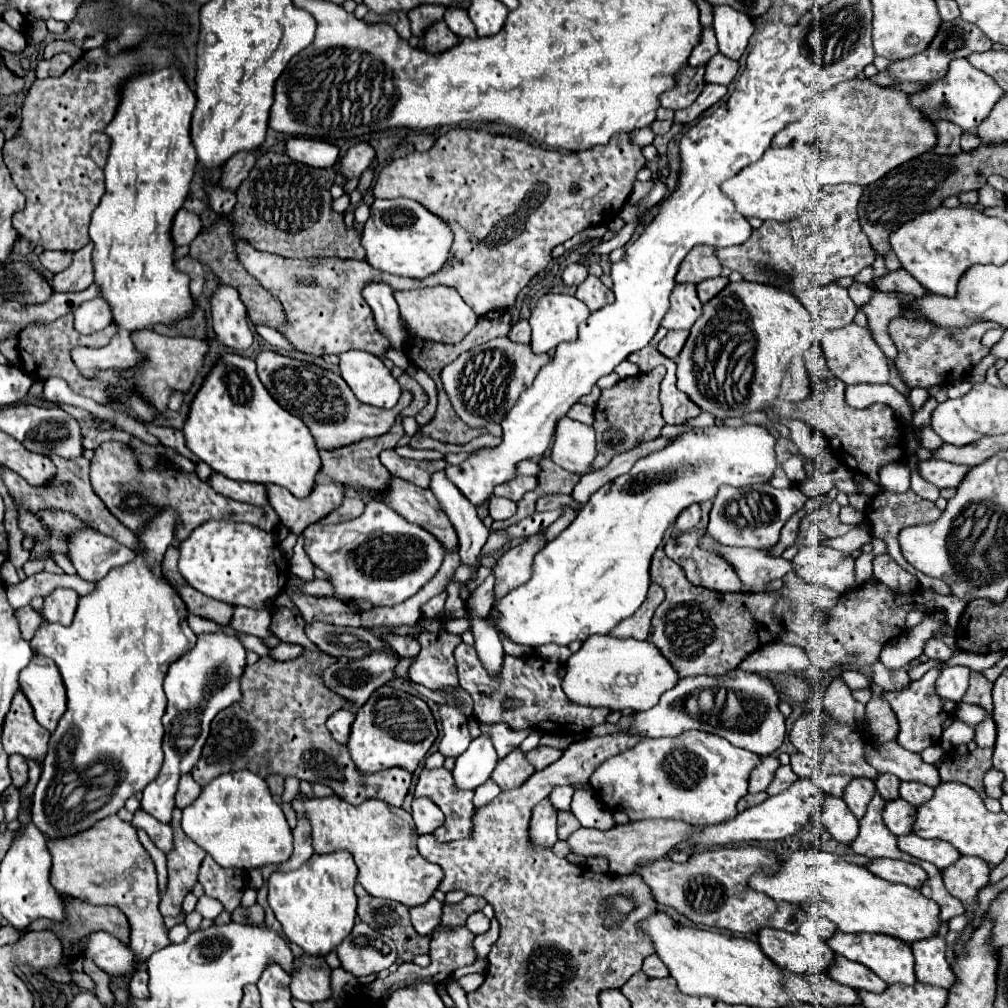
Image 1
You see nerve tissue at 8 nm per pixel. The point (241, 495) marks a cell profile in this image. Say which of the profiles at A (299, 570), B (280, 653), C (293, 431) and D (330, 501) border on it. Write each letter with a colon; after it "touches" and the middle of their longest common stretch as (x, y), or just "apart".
A: apart
B: apart
C: touches (239, 481)
D: touches (267, 496)

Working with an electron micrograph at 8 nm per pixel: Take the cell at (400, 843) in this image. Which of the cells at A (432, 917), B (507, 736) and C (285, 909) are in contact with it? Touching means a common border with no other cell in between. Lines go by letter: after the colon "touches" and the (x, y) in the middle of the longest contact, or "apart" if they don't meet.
A: touches (421, 903)
B: apart
C: touches (347, 852)

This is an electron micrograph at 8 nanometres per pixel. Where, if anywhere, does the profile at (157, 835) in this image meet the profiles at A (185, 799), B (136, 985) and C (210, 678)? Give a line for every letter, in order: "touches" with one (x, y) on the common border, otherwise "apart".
A: apart
B: apart
C: touches (153, 817)

